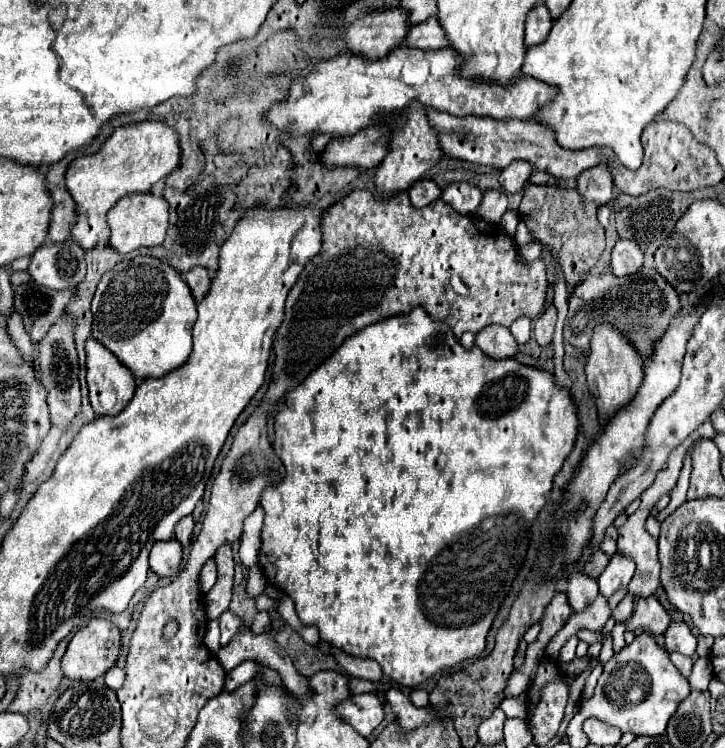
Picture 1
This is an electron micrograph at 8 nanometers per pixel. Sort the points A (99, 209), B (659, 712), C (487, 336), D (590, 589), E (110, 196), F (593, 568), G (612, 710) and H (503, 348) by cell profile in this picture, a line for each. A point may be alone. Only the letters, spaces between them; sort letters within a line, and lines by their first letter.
A E
B G
C H
D
F

